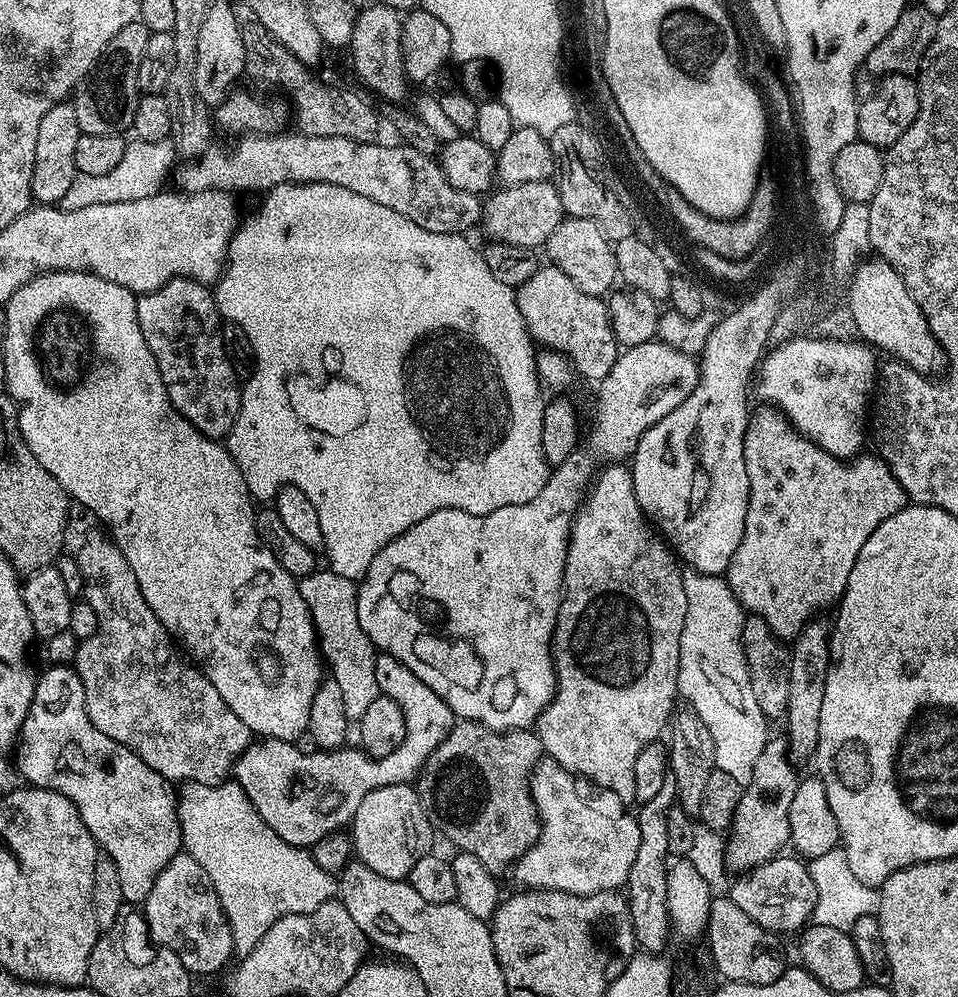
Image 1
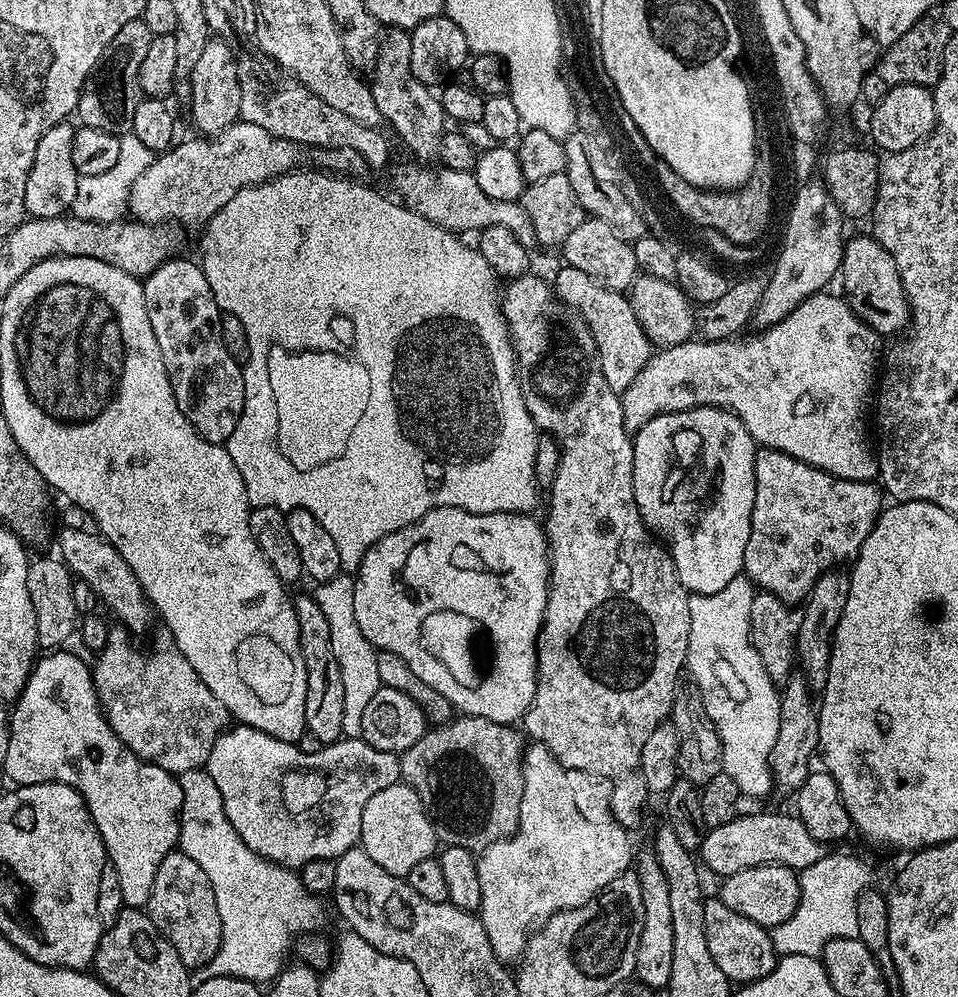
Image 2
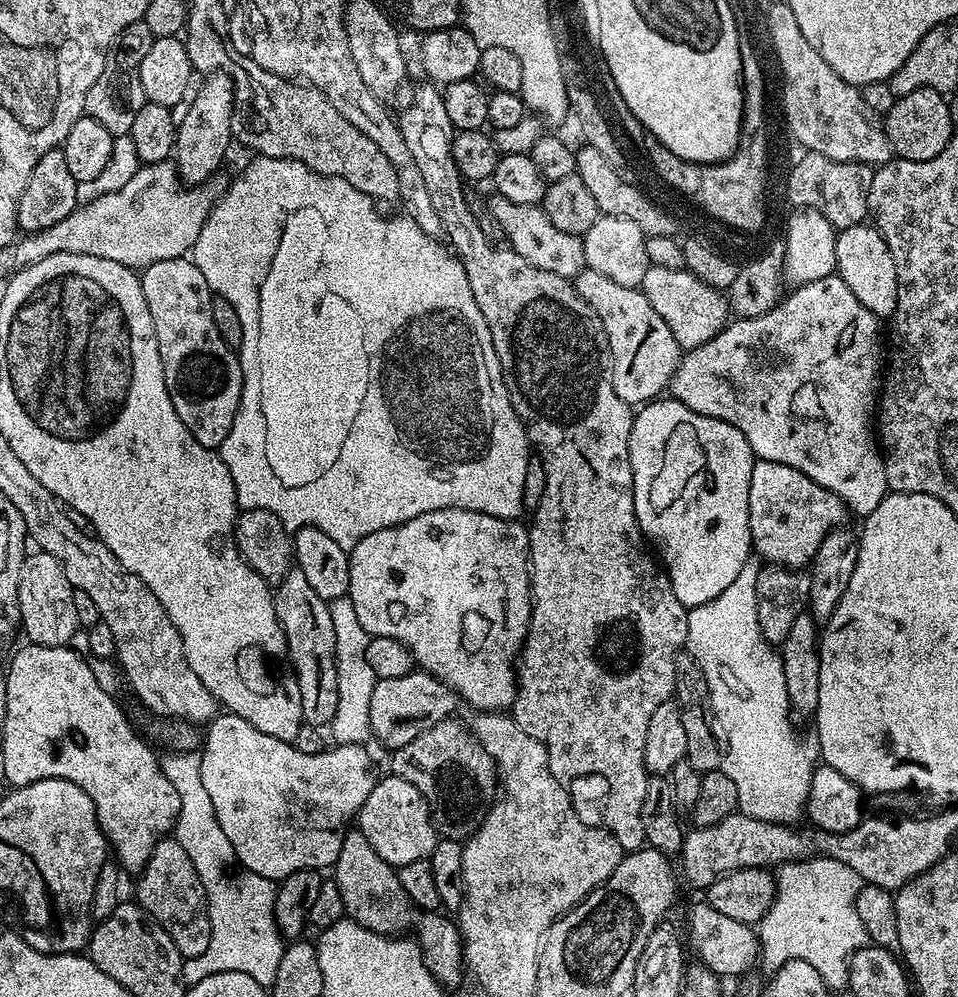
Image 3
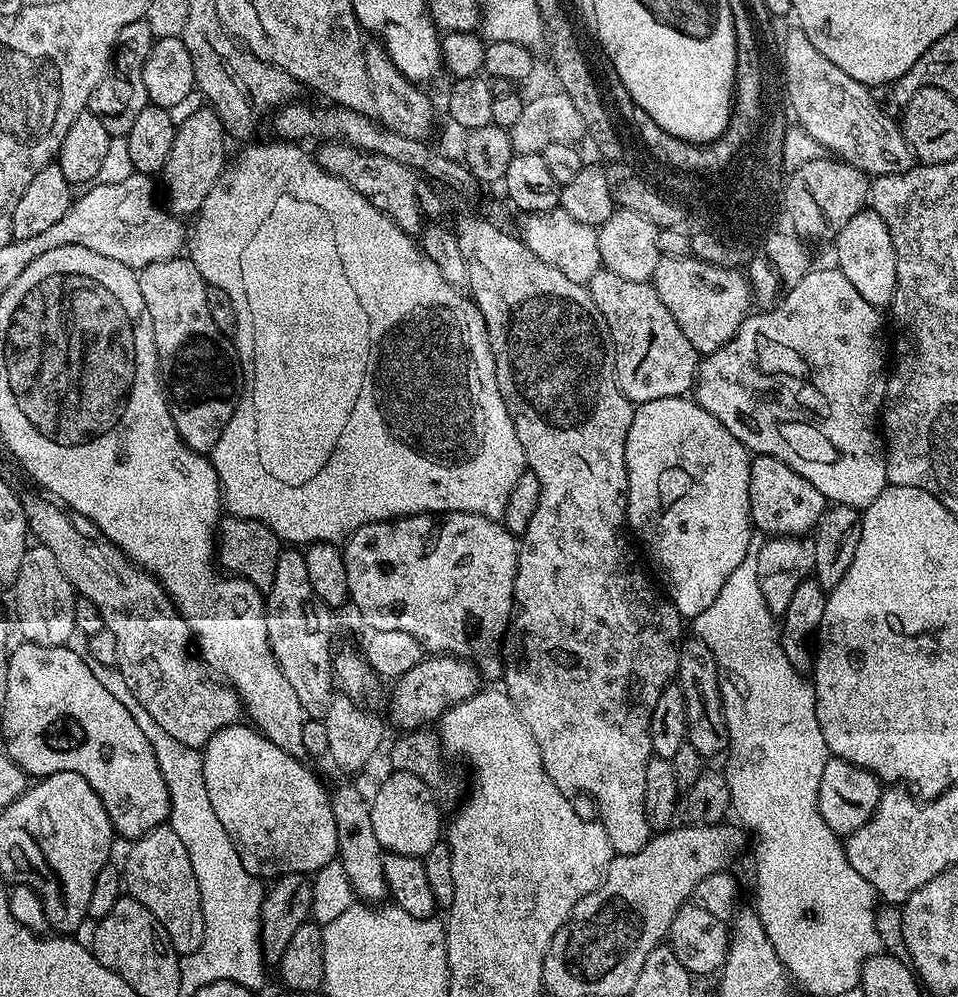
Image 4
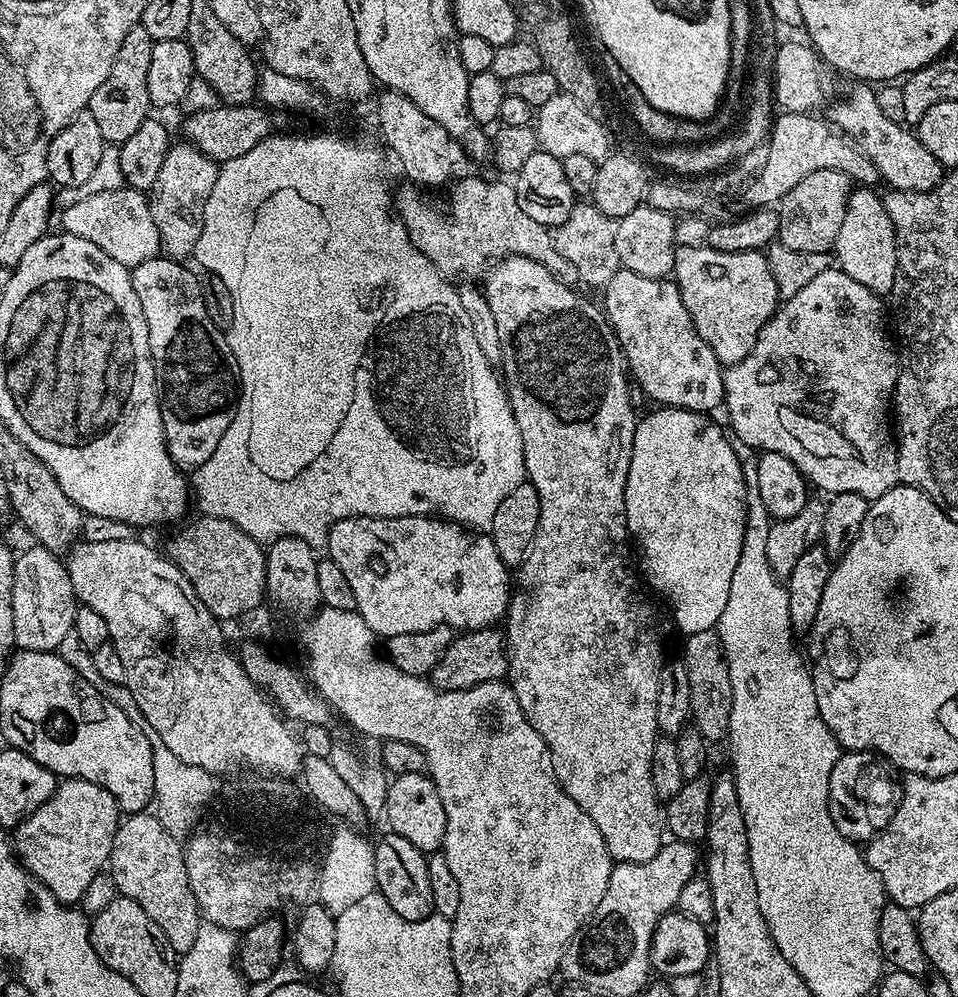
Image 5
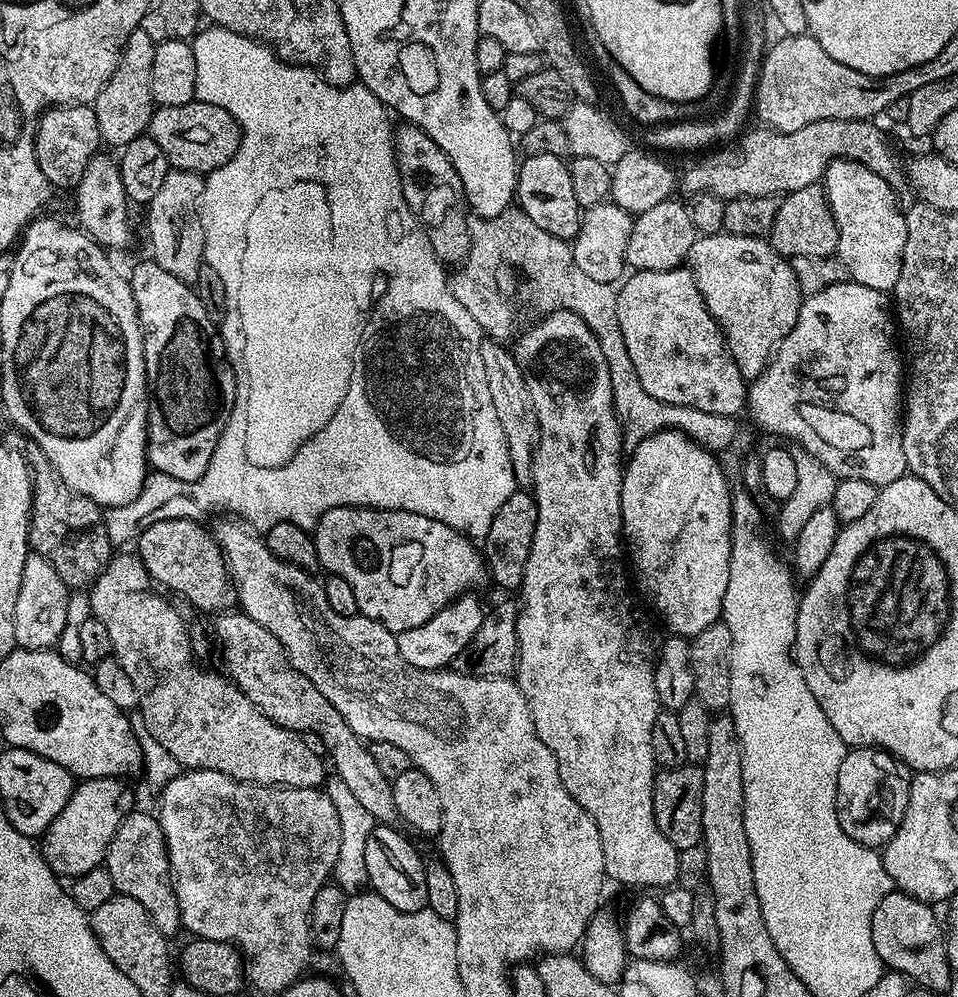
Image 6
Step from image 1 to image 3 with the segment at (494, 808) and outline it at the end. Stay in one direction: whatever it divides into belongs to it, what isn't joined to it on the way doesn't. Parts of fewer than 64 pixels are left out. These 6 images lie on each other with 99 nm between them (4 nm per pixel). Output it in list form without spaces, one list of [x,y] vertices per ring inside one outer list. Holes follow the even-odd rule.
[[[456,718],[438,722],[430,730],[418,734],[418,738],[414,738],[414,742],[395,749],[391,756],[391,775],[401,776],[406,782],[420,788],[420,793],[428,799],[432,810],[432,825],[443,839],[463,842],[479,828],[497,795],[498,773],[496,761],[492,760],[490,754],[486,754],[484,747],[478,743],[476,737],[465,725],[463,728]]]

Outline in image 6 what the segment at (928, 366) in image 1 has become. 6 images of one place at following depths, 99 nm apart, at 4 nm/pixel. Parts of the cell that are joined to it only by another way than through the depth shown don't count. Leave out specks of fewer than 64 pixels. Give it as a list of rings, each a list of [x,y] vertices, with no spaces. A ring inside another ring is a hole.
[[[857,160],[830,161],[822,177],[822,187],[838,226],[836,255],[846,266],[849,277],[862,286],[870,286],[870,290],[891,293],[898,282],[898,274],[902,274],[902,254],[906,246],[906,222],[896,193],[885,180],[874,174],[874,170],[866,170],[866,166],[862,166]]]

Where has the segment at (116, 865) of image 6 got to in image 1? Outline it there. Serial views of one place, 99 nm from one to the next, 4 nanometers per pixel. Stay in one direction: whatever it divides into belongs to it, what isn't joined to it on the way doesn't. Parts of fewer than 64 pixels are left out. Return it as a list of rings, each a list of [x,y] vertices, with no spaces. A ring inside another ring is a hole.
[[[181,850],[177,856],[170,858],[170,862],[166,862],[166,870],[162,870],[158,878],[154,878],[154,886],[142,905],[142,915],[153,940],[160,947],[169,948],[174,954],[178,954],[182,966],[186,966],[190,974],[195,974],[197,977],[208,976],[211,972],[218,971],[228,959],[233,959],[232,931],[222,902],[206,870],[202,870],[202,866],[198,866],[198,862],[194,862],[194,858],[188,852]]]

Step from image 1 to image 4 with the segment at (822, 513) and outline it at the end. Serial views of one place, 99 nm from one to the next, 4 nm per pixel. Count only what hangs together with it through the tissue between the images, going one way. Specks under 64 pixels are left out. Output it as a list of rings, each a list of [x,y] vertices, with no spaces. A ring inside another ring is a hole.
[[[757,455],[752,460],[752,469],[750,470],[752,522],[759,531],[761,528],[765,532],[763,534],[765,537],[794,536],[800,538],[805,534],[811,533],[818,521],[820,521],[820,515],[824,512],[825,507],[826,501],[822,490],[818,490],[818,486],[806,482],[806,478],[802,478],[802,474],[798,474],[793,468],[786,466],[786,462],[782,462],[773,456],[762,455]]]

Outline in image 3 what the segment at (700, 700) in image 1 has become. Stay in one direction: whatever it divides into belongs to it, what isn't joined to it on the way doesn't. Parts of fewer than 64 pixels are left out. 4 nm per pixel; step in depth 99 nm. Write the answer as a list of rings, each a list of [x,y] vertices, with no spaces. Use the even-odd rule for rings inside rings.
[[[749,558],[742,566],[742,571],[739,572],[738,578],[734,578],[734,582],[730,582],[730,586],[726,586],[726,590],[722,590],[722,594],[718,594],[718,598],[714,598],[710,602],[706,602],[697,608],[688,609],[688,642],[686,648],[687,651],[692,653],[692,657],[696,659],[698,666],[702,670],[702,674],[706,678],[706,686],[708,687],[707,703],[710,705],[710,712],[714,717],[715,727],[718,729],[719,735],[726,745],[726,751],[722,756],[722,771],[730,778],[730,782],[734,782],[734,790],[738,790],[737,809],[745,816],[753,816],[766,822],[795,825],[797,821],[799,821],[796,819],[798,819],[799,816],[803,817],[808,807],[810,778],[814,774],[814,770],[818,767],[818,748],[811,739],[808,739],[809,741],[803,740],[803,738],[792,729],[794,713],[788,701],[788,695],[786,694],[786,670],[784,669],[784,663],[782,662],[779,651],[777,651],[773,645],[769,644],[767,638],[762,634],[762,626],[758,626],[756,579],[758,578],[761,567],[762,564],[759,559]]]

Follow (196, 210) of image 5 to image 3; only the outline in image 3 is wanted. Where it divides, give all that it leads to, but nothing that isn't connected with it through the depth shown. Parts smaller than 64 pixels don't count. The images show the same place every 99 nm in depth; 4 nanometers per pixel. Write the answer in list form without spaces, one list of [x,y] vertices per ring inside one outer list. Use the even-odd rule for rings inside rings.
[[[216,74],[209,75],[208,80],[187,101],[188,109],[184,117],[179,117],[176,126],[176,151],[174,163],[181,181],[188,186],[203,185],[214,175],[232,144],[234,124],[232,128],[232,88],[228,84],[220,84]],[[209,79],[209,80],[208,80]],[[193,99],[193,100],[192,100]],[[192,100],[192,101],[191,101]]]

